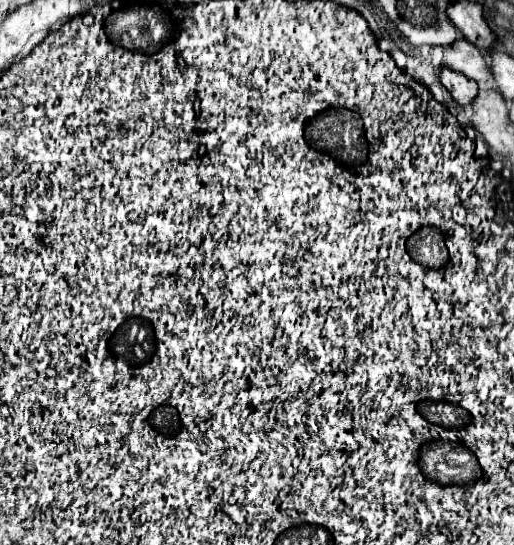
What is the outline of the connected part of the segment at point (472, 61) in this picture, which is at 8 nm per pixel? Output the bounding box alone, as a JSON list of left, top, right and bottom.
[442,37,492,83]

